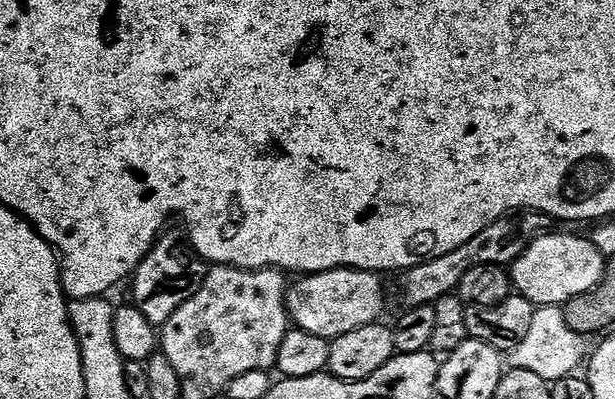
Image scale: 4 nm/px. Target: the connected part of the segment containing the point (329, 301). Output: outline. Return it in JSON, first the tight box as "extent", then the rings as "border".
{"extent":[283,270,385,340],"border":[[[326,270],[320,274],[304,274],[294,279],[295,283],[286,287],[283,302],[287,305],[290,321],[300,330],[307,331],[313,336],[328,340],[340,338],[345,332],[353,332],[357,328],[367,326],[371,322],[380,321],[384,316],[383,304],[385,294],[375,294],[375,282],[367,278],[369,270]]]}

